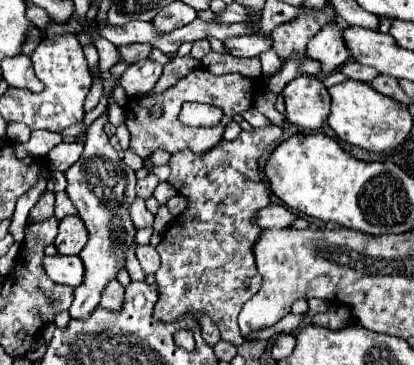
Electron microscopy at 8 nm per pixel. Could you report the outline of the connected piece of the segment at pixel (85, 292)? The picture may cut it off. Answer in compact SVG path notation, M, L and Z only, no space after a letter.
M109 111L101 113L99 119L95 119L87 129L87 141L81 157L65 171L67 195L79 209L79 217L89 231L89 241L79 253L79 257L85 261L85 285L75 287L75 301L69 309L71 319L87 319L99 307L107 283L115 281L117 273L125 269L125 255L137 235L137 229L129 215L129 207L137 199L137 177L135 171L127 167L121 155L111 147L103 131L105 123L109 123Z

